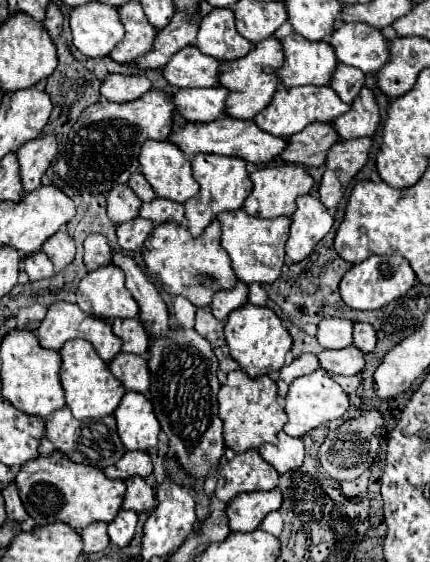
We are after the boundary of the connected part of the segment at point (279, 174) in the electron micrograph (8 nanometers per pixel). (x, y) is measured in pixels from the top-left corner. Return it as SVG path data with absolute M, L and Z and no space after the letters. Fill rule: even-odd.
M293 163L257 169L251 173L251 181L253 181L253 191L245 199L243 209L255 217L281 217L281 215L291 217L291 213L295 211L297 195L305 195L313 187L313 177L301 165Z

